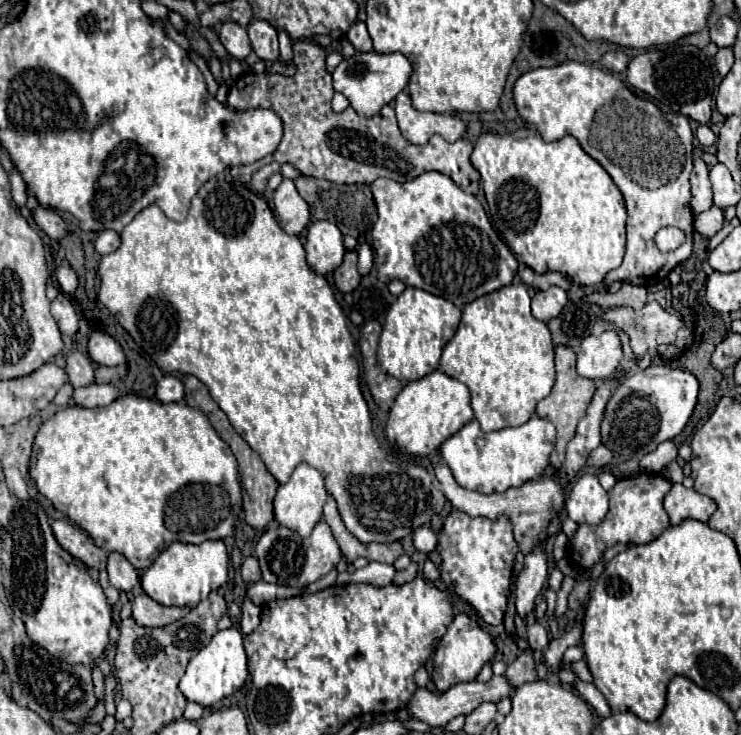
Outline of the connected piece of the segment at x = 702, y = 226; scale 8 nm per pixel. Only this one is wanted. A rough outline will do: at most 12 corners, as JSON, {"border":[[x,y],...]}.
{"border":[[712,207],[694,219],[704,239],[724,225],[724,213]]}

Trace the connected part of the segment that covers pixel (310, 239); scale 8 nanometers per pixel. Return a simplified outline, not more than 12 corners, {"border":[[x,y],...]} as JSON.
{"border":[[314,221],[306,235],[308,265],[326,275],[344,259],[340,229]]}

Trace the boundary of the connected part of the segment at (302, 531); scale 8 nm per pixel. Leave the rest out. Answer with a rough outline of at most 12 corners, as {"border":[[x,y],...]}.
{"border":[[308,463],[278,487],[274,519],[308,537],[322,519],[324,477]]}

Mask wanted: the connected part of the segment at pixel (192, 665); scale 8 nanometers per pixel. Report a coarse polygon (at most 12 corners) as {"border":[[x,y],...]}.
{"border":[[218,631],[178,689],[210,707],[248,677],[242,633]]}

